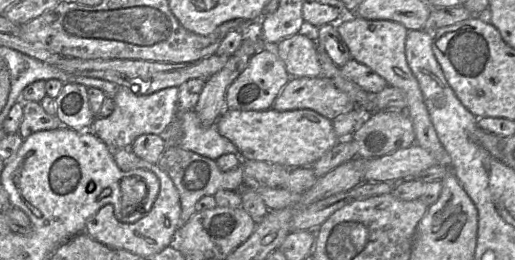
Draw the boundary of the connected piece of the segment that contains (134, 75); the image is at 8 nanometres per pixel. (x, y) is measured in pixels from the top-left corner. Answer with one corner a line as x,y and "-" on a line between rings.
213,54
193,62
163,63
135,59
103,60
63,57
58,61
56,67
75,76
102,79
128,88
135,94
146,95
168,87
179,87
190,79
207,80
225,66
228,58
229,56

